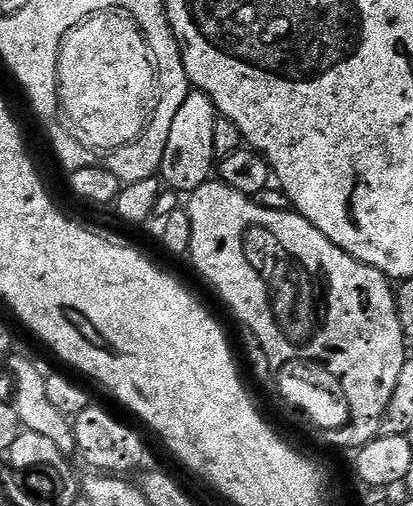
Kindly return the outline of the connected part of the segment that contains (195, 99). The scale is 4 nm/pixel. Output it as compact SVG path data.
M189 90L186 101L182 101L170 125L170 137L166 137L166 153L162 153L162 165L158 172L159 178L171 190L191 193L213 178L218 163L214 149L214 125L217 118L218 112L212 98L204 91Z

